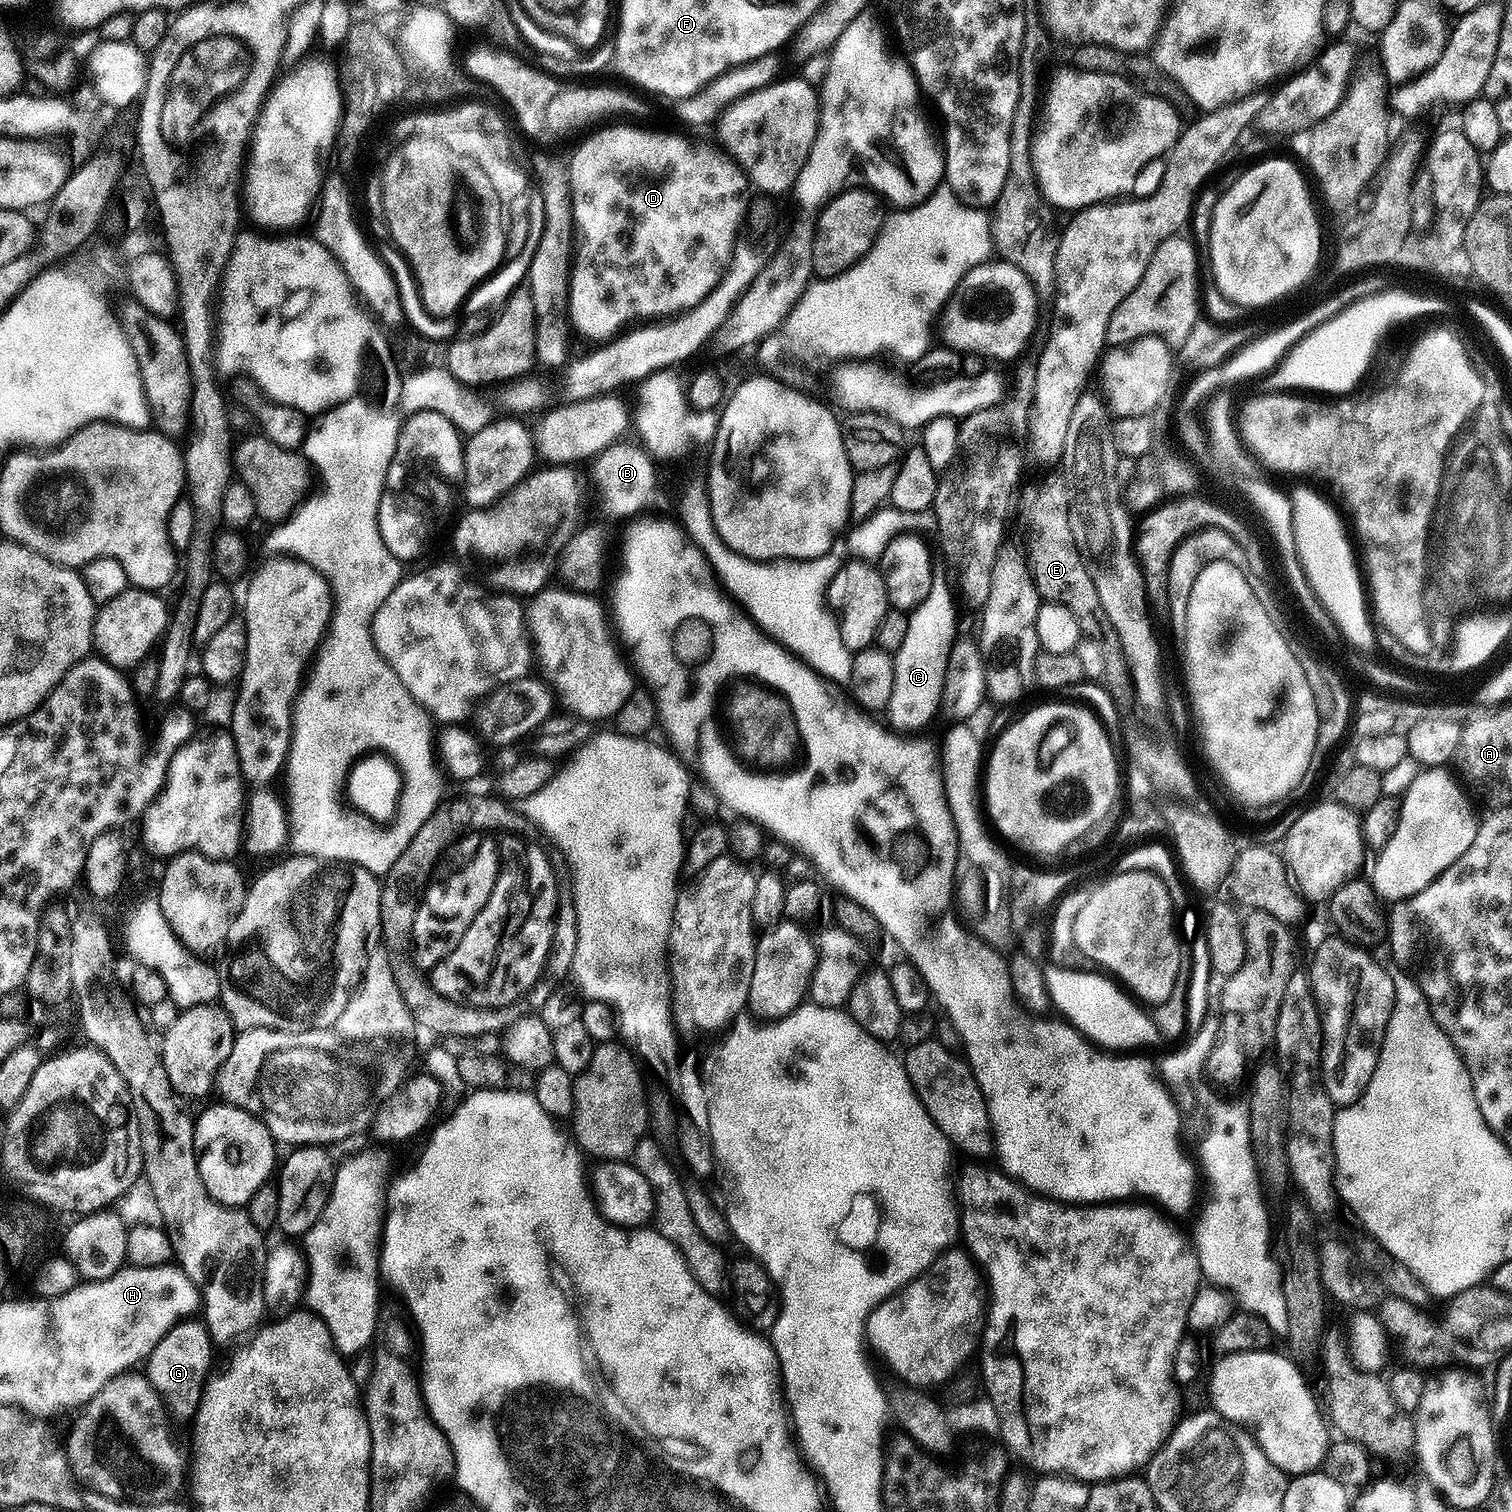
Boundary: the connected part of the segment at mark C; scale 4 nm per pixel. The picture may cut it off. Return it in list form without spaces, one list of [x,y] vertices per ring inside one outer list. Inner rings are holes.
[[[933,582],[928,597],[912,609],[902,646],[892,657],[894,694],[890,694],[886,717],[889,720],[887,723],[897,733],[916,734],[919,728],[926,727],[935,718],[936,711],[941,711],[944,679],[949,666],[948,654],[957,634],[952,594],[946,585]]]

